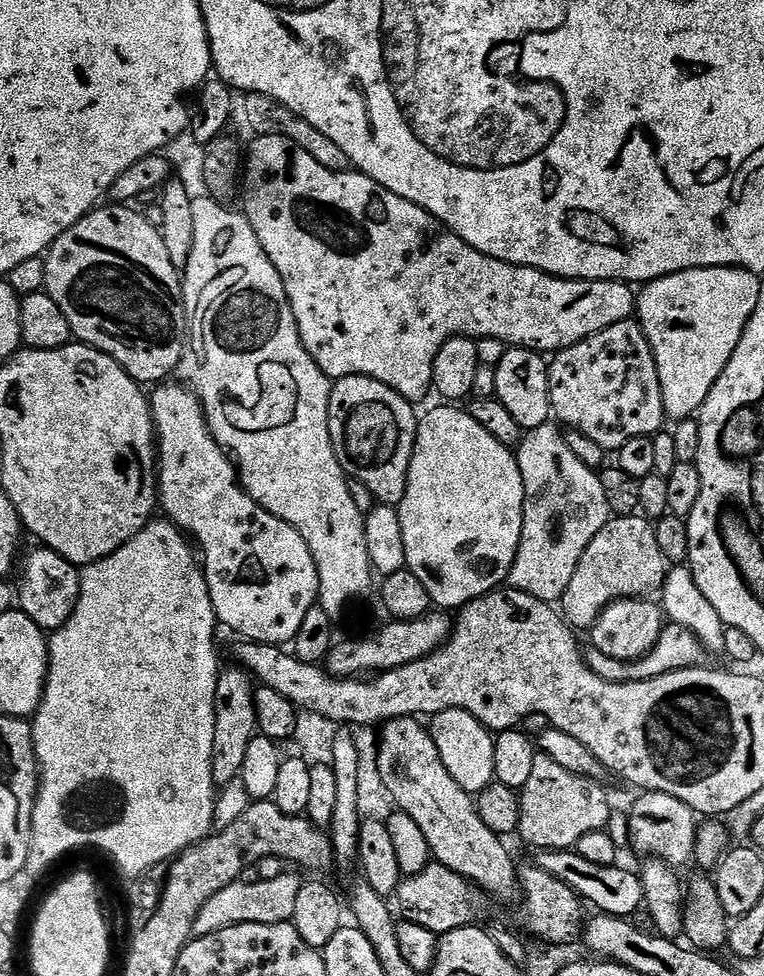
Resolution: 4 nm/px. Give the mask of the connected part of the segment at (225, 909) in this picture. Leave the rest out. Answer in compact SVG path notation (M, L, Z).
M285 874L280 877L261 879L253 884L237 882L218 890L198 914L194 922L193 937L214 934L235 924L287 924L294 914L294 902L298 902L301 877Z

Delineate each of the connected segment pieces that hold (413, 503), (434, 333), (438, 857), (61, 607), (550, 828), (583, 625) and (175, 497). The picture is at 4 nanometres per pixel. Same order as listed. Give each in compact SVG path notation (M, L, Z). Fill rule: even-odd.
M440 406L444 408L432 408L428 413L419 417L416 425L416 441L410 458L410 470L408 471L408 485L406 494L398 506L400 521L402 522L402 542L406 542L407 571L413 572L426 586L433 605L440 610L459 610L471 600L477 600L487 592L495 592L507 581L510 570L516 561L516 555L520 549L522 538L522 518L524 517L524 487L522 486L522 470L518 470L516 453L511 448L502 446L498 438L492 437L490 430L486 430L478 422L474 422L471 411L460 406Z
M256 136L253 141L253 144L246 148L246 159L242 164L242 211L250 226L254 226L254 234L258 234L262 250L266 250L266 258L274 262L274 270L278 270L278 278L282 278L282 286L292 307L302 346L306 346L310 358L314 358L322 374L326 374L333 382L347 376L369 376L390 386L390 390L394 390L402 398L419 402L427 392L433 391L434 358L438 358L438 350L442 350L444 343L453 336L500 339L508 348L525 348L531 352L555 354L618 322L633 319L638 296L631 283L622 280L563 280L561 276L551 276L548 272L539 272L537 268L507 264L498 258L490 258L474 250L474 246L462 242L462 238L458 238L439 220L435 220L429 212L422 210L422 206L386 190L361 172L326 170L326 166L318 166L318 162L314 162L314 158L310 158L310 154L302 150L302 146L285 136Z
M407 716L390 720L379 729L380 745L376 748L374 761L381 772L382 781L387 789L394 794L394 802L399 811L410 814L414 822L421 828L426 842L432 851L432 859L437 864L454 870L462 878L466 878L471 884L476 885L481 892L492 896L496 900L512 900L521 895L518 864L512 861L508 848L503 839L482 822L482 818L476 813L476 801L473 793L462 790L454 778L450 778L450 770L442 766L442 754L438 754L438 746L434 746L434 738L427 727L424 728L419 719Z
M36 546L36 549L26 556L23 557L22 567L19 569L19 611L24 612L26 618L30 618L30 622L34 622L46 634L57 632L59 628L66 626L66 622L70 622L70 614L74 614L74 606L78 606L81 569L59 556L52 548Z
M537 754L534 767L520 794L520 831L522 838L535 850L563 852L575 849L586 834L607 829L614 804L608 801L608 792L601 781L570 774L558 762Z
M640 514L614 516L594 536L560 601L561 615L569 627L580 632L587 631L596 624L602 610L614 601L646 598L663 589L668 565L650 523L647 517Z
M164 382L153 392L156 393L151 393L150 403L152 406L152 421L156 427L156 442L158 445L158 504L162 512L164 508L163 515L171 520L177 528L187 530L190 536L190 531L192 531L193 537L191 536L191 539L198 545L198 552L202 557L204 577L208 583L210 602L216 611L217 621L219 621L223 627L225 624L230 631L237 632L240 638L253 640L255 644L291 645L293 641L295 641L298 630L302 627L303 620L306 619L306 614L310 614L310 610L317 607L318 601L321 599L318 570L316 569L314 558L310 554L310 546L306 546L302 534L298 534L298 530L294 530L294 526L282 522L282 518L274 518L274 514L262 510L262 506L258 502L254 502L254 498L250 498L250 494L240 484L238 469L232 457L229 456L228 453L221 448L219 442L213 438L212 431L208 428L208 420L204 416L204 407L200 405L200 399L192 393L191 388L185 388L184 385L179 382Z

